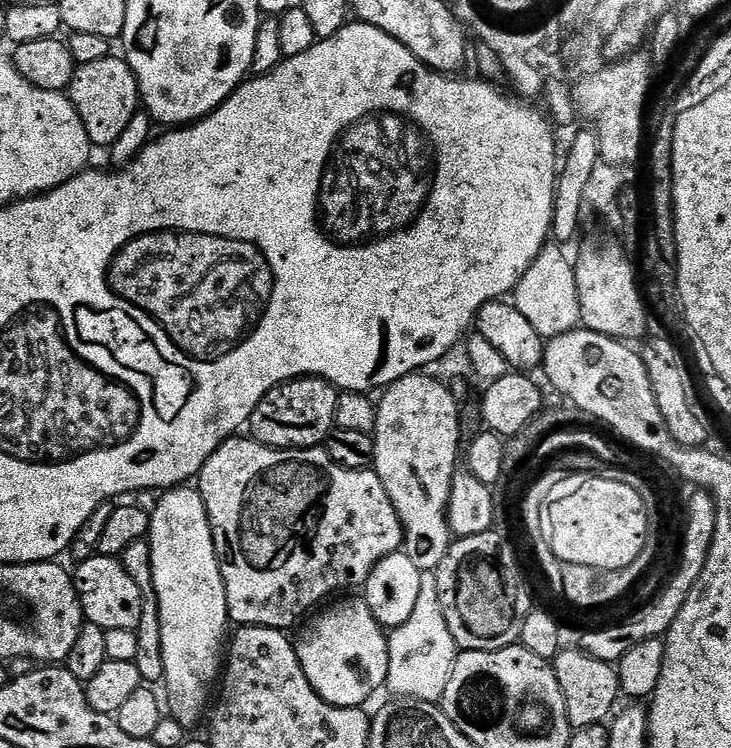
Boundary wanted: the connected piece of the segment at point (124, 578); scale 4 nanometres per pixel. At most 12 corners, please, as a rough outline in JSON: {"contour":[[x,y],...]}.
{"contour":[[117,557],[79,561],[85,621],[135,632],[142,590]]}

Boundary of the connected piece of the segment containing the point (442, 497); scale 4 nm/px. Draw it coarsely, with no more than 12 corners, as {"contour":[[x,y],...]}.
{"contour":[[403,376],[376,406],[374,470],[422,570],[448,552],[460,408]]}

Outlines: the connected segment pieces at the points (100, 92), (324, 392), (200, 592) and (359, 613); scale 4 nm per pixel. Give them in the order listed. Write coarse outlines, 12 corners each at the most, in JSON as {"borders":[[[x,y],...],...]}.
{"borders":[[[116,54],[79,65],[66,95],[111,149],[142,104]],[[320,376],[270,390],[252,411],[267,448],[318,448],[340,392]],[[206,506],[151,518],[166,708],[192,730],[230,632]],[[363,598],[313,615],[295,641],[339,708],[388,683],[386,630]]]}

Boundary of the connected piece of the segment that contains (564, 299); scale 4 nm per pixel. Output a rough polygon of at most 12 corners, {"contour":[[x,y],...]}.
{"contour":[[545,244],[514,289],[543,338],[581,323],[576,270]]}

